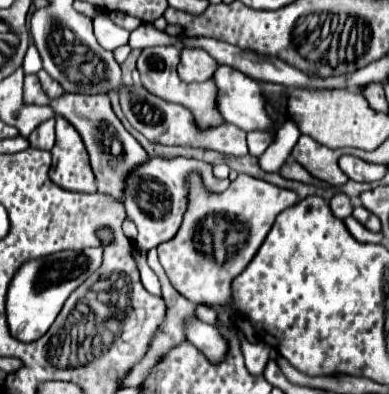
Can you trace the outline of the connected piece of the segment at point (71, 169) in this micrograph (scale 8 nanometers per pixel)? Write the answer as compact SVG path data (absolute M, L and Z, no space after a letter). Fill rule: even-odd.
M60 115L56 117L56 143L54 143L54 149L52 149L50 179L66 191L96 193L96 179L92 175L92 167L90 167L90 161L88 161L86 147L84 147L84 143L80 143L80 135L76 135L76 129Z

